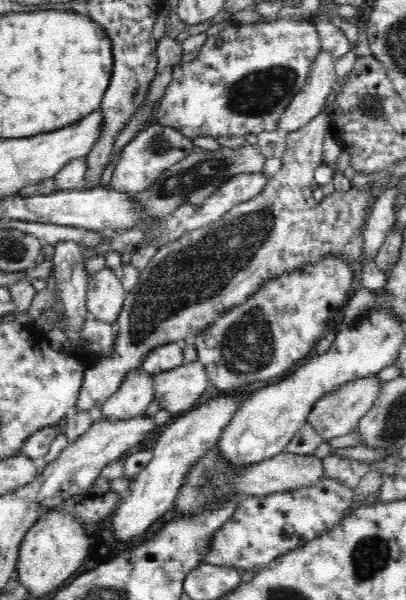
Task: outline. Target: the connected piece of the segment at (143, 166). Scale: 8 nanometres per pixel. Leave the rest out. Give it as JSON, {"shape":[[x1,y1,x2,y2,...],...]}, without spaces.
{"shape":[[147,125,124,146,112,178,113,190,138,193,148,189,164,172,194,154,194,140,168,126]]}

